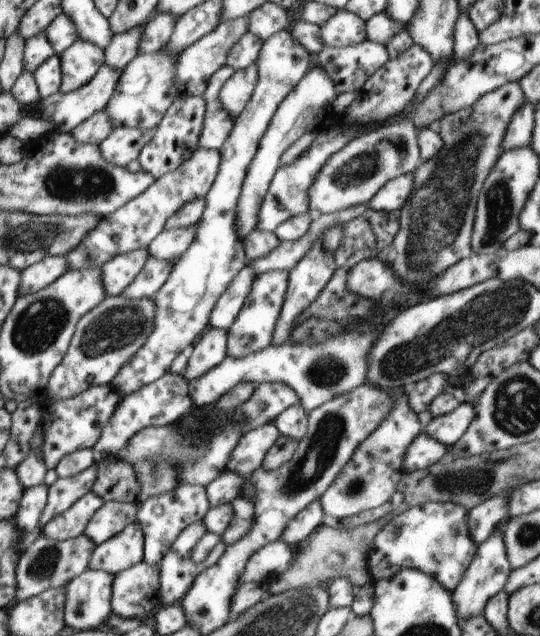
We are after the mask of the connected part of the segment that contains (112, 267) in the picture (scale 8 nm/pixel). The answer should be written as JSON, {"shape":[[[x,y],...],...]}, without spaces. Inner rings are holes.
{"shape":[[[140,248],[134,252],[120,254],[104,264],[101,270],[106,296],[120,295],[124,288],[138,276],[138,272],[142,270],[147,259],[148,250]]]}

